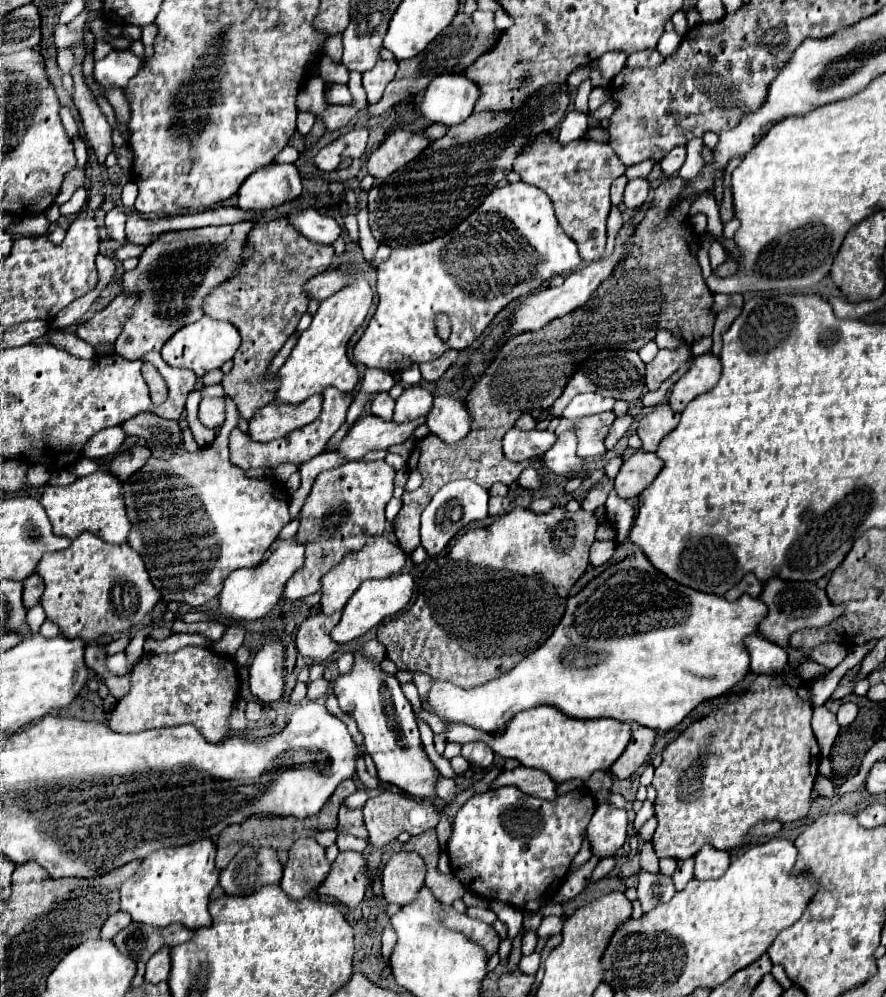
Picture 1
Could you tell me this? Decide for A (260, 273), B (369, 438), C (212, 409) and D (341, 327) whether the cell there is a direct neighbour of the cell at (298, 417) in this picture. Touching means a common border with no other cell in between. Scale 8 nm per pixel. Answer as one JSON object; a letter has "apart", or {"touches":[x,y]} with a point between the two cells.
{"A":{"touches":[259,409]},"B":"apart","C":"apart","D":{"touches":[298,403]}}

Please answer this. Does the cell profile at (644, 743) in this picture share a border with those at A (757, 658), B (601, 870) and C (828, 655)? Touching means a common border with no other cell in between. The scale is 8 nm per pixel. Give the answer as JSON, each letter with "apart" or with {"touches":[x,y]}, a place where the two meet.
{"A":"apart","B":"apart","C":"apart"}

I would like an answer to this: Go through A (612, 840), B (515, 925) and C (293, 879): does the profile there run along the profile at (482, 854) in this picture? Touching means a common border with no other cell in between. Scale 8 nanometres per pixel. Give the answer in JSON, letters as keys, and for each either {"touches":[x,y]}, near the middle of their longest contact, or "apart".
{"A":{"touches":[589,820]},"B":{"touches":[507,903]},"C":"apart"}

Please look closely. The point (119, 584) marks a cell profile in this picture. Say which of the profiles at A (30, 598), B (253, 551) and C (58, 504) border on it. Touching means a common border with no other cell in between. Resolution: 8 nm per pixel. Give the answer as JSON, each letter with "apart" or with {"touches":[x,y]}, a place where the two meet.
{"A":{"touches":[43,583]},"B":{"touches":[146,569]},"C":{"touches":[98,537]}}

